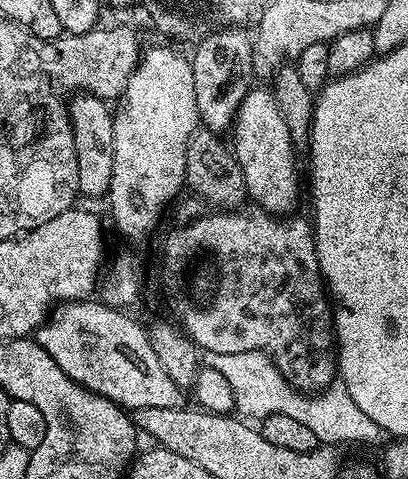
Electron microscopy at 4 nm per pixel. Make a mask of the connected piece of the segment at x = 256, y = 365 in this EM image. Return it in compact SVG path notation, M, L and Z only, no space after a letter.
M200 351L199 364L217 369L230 384L234 392L237 414L252 421L261 421L274 414L286 415L307 426L316 435L319 444L341 445L340 443L360 443L385 446L388 434L370 421L366 413L350 396L344 383L334 381L324 392L300 392L286 381L275 363L265 351L247 351L246 353L220 354L213 351Z

